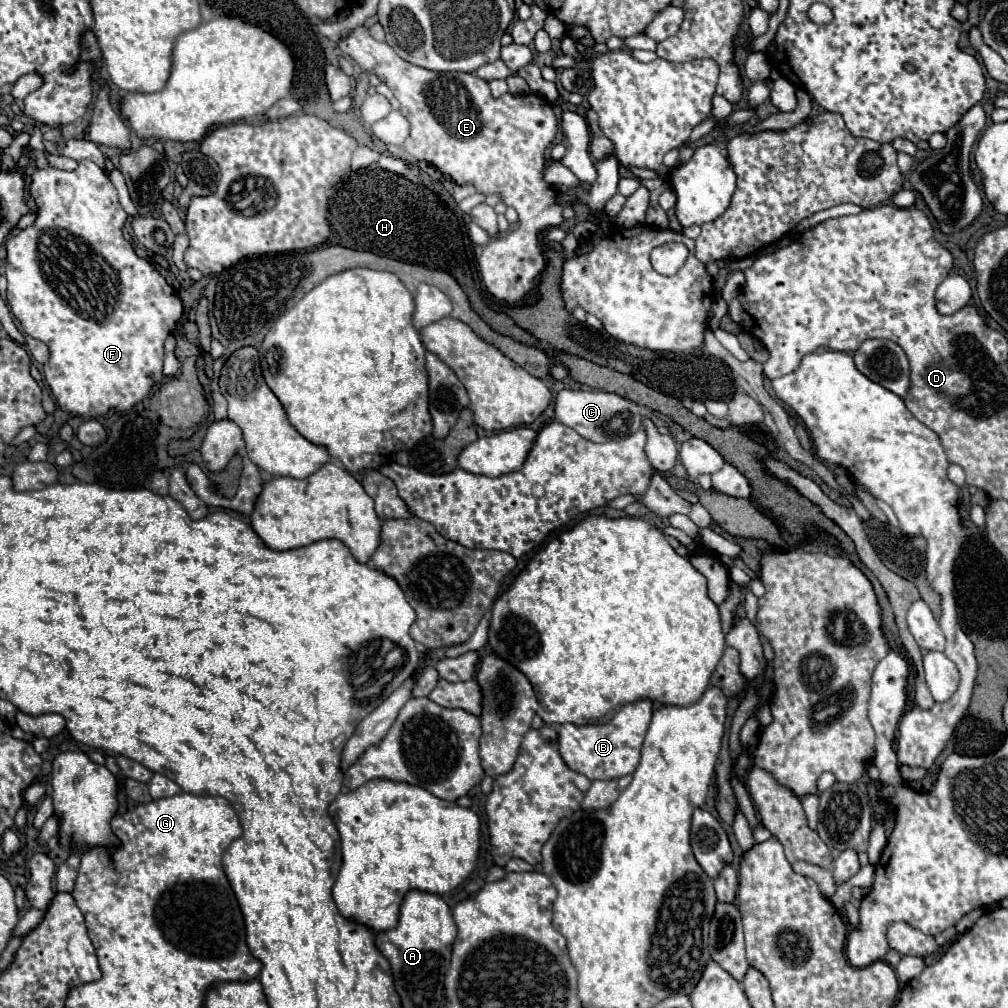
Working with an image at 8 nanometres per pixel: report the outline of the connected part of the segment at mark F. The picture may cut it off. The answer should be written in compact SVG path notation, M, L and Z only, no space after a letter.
M82 159L80 165L74 171L62 171L62 169L38 169L36 173L32 173L32 181L30 181L30 193L38 203L38 217L34 221L32 227L18 231L14 237L10 237L6 241L6 279L8 279L8 303L10 309L14 313L14 317L20 321L22 329L26 335L40 339L42 343L48 345L50 349L50 359L44 365L44 379L52 389L52 395L56 399L56 405L80 419L96 419L108 413L108 409L116 409L116 411L128 411L132 409L136 403L140 403L142 399L148 397L148 393L152 391L154 383L160 381L162 375L162 361L164 361L164 341L172 335L176 323L180 321L184 309L182 309L182 301L180 297L174 293L174 289L166 283L166 279L154 269L152 263L148 263L146 259L138 257L132 249L132 245L124 239L122 235L122 225L128 219L126 211L122 209L116 189L110 183L108 175L92 161Z

